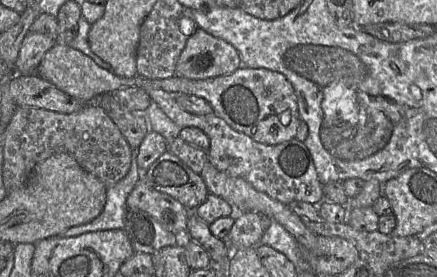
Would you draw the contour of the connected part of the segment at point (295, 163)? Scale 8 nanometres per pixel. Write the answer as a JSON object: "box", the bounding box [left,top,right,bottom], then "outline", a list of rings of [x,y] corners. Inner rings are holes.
{"box":[148,89,325,206],"outline":[[[151,89],[148,94],[151,102],[155,102],[178,127],[195,127],[208,136],[208,160],[218,170],[247,180],[256,190],[285,205],[298,201],[318,206],[325,199],[324,188],[319,181],[312,156],[304,143],[297,138],[277,145],[261,144],[234,130],[214,113],[188,113],[179,106],[174,95],[163,90]]]}

